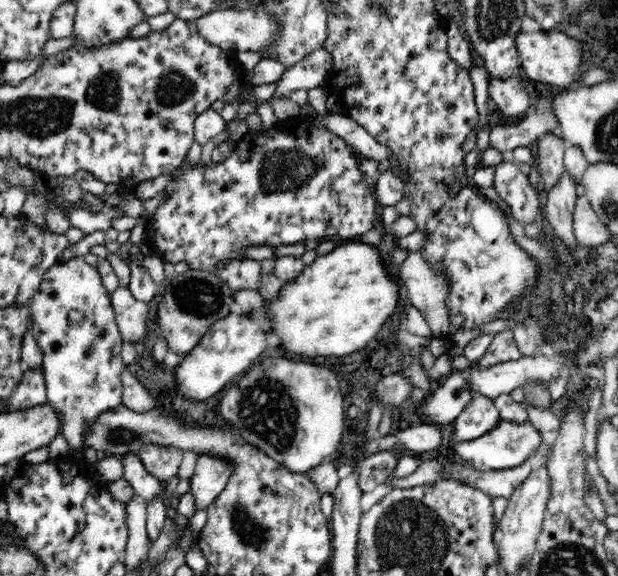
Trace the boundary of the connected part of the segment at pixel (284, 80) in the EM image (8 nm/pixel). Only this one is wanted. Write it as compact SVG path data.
M323 48L316 49L315 53L285 71L276 83L274 95L265 100L266 104L272 108L276 100L288 100L296 91L320 88L330 72L330 67L330 55Z

